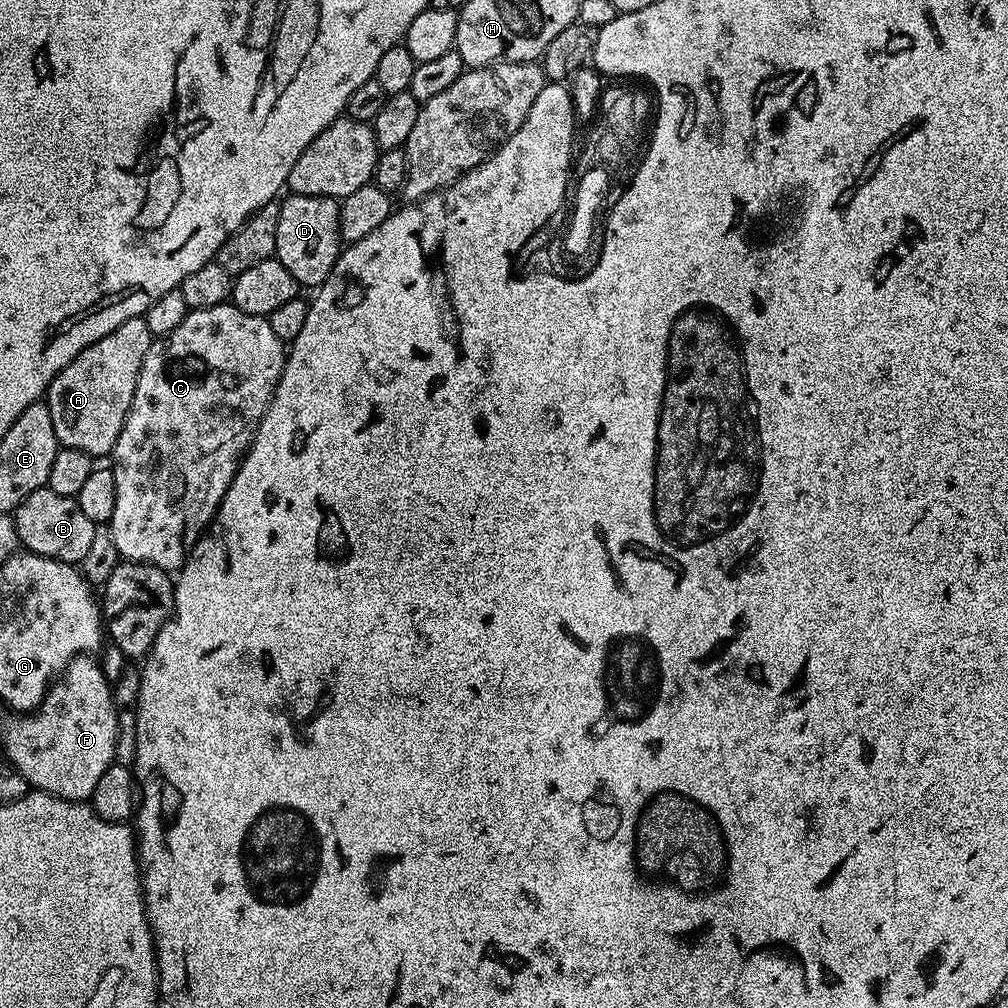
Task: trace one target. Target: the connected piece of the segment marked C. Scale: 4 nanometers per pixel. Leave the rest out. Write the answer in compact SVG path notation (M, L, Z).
M231 302L209 308L191 309L188 316L182 318L182 326L178 326L178 330L174 330L165 340L153 339L152 349L144 356L140 367L138 386L134 390L134 398L130 402L126 422L118 434L118 442L112 447L110 453L114 487L118 489L118 499L114 501L114 514L110 521L110 529L112 528L112 544L116 547L120 558L125 561L133 560L139 564L153 564L169 574L183 568L185 560L188 559L188 553L191 552L197 540L204 535L209 525L213 523L218 506L238 470L240 461L244 459L245 452L252 444L252 435L260 425L260 420L272 400L272 391L280 380L285 355L285 341L280 340L278 334L274 334L274 330L270 330L268 319L263 316L246 314L242 310L238 310L236 305Z

